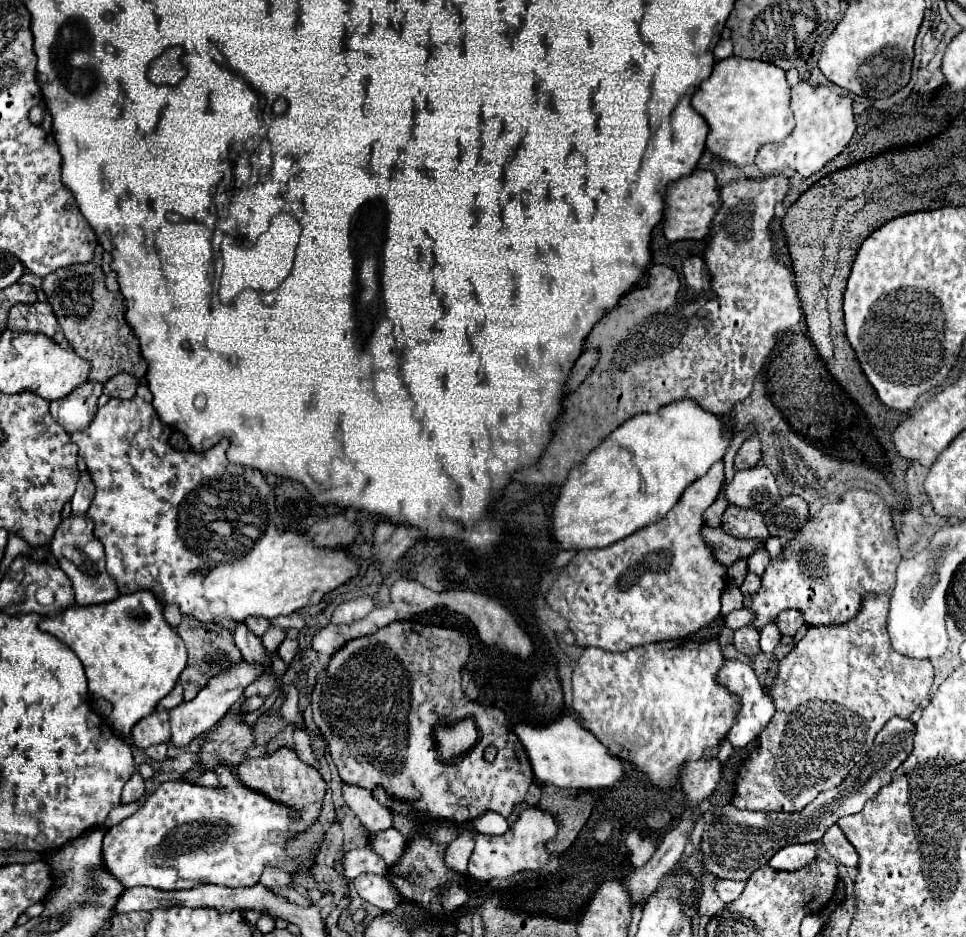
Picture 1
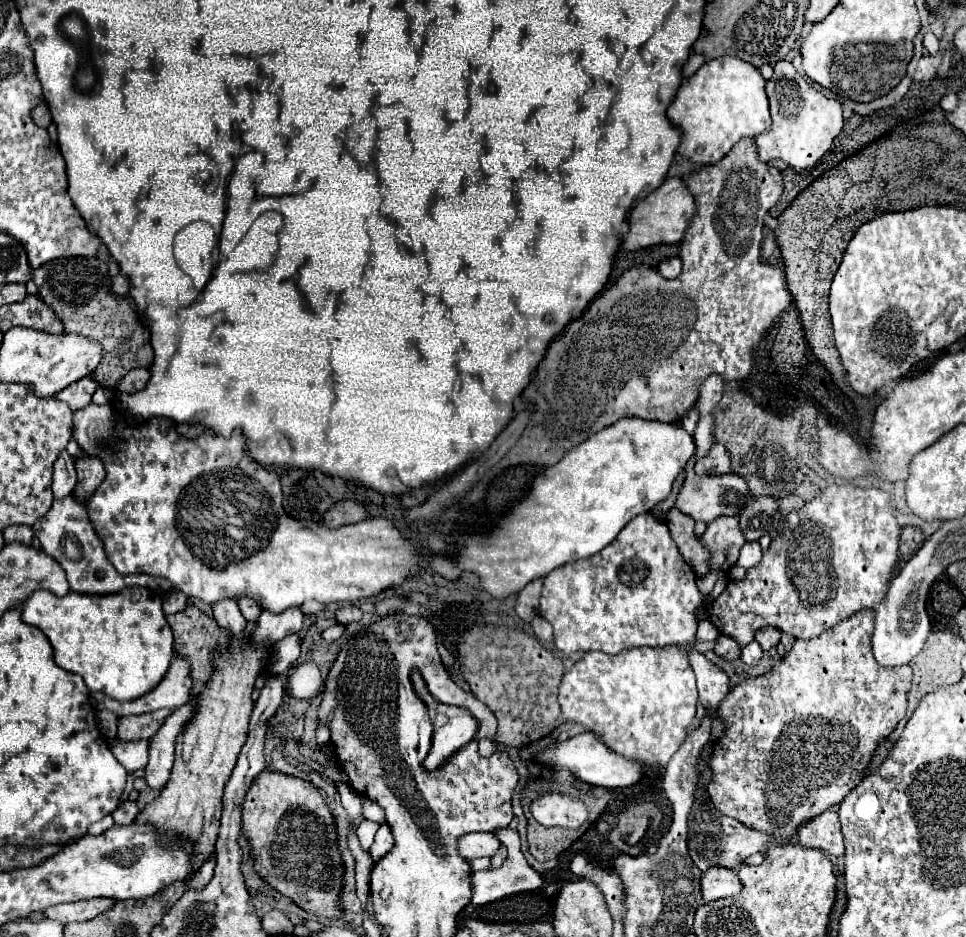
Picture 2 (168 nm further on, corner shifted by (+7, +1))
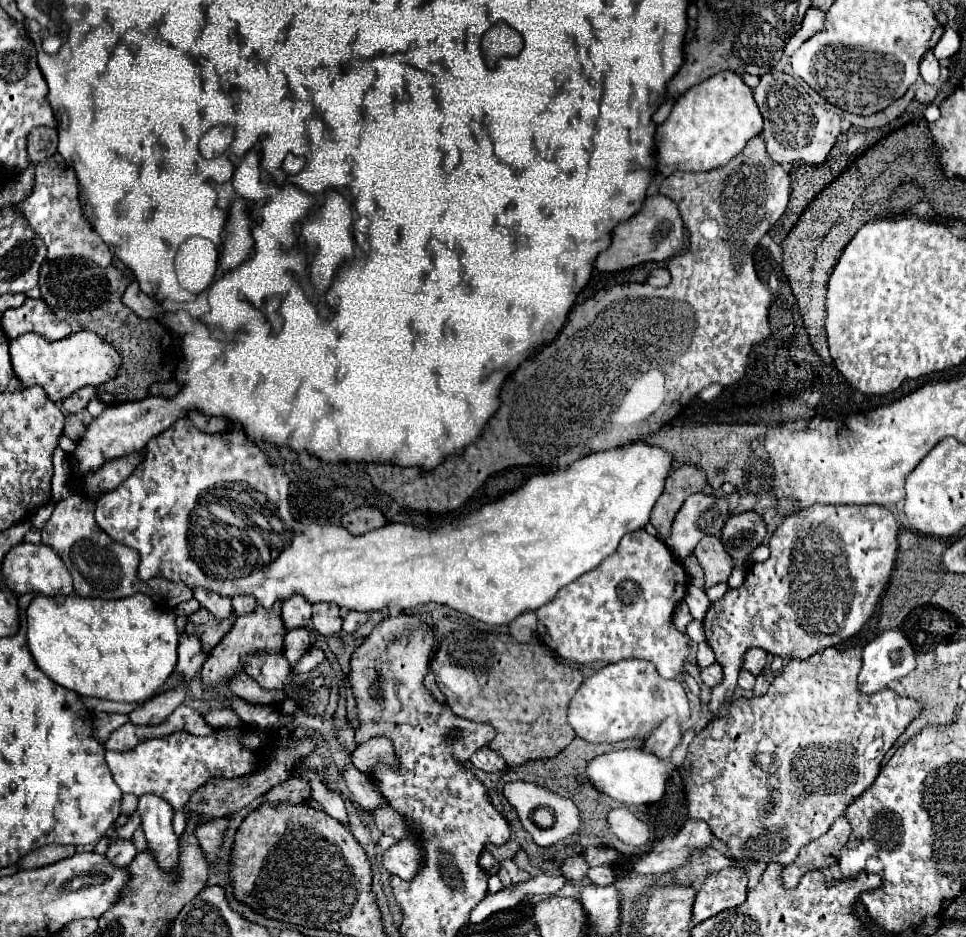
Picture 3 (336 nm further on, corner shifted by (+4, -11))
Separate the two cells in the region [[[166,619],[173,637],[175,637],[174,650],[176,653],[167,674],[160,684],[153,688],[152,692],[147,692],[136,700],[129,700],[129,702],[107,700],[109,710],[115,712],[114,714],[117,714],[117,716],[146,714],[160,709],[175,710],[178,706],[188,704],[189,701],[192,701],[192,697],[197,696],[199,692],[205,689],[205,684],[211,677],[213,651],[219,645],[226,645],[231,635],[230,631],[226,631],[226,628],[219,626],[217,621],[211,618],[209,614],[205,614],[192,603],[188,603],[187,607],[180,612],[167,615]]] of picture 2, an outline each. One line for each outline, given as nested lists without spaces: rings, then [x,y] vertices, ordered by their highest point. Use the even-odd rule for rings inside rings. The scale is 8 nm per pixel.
[[[188,603],[187,607],[180,612],[167,615],[166,619],[173,633],[173,637],[175,637],[175,653],[180,653],[182,656],[189,658],[192,679],[190,694],[192,694],[192,697],[195,697],[205,689],[205,684],[209,681],[209,677],[211,677],[211,673],[213,672],[213,651],[219,645],[226,645],[231,633],[230,631],[226,631],[226,628],[219,626],[217,621],[211,618],[209,614],[205,614],[205,612],[199,610],[192,603]]]
[[[176,653],[160,684],[136,700],[129,702],[107,700],[107,706],[117,716],[146,714],[160,709],[176,709],[192,701],[192,679],[189,658]]]

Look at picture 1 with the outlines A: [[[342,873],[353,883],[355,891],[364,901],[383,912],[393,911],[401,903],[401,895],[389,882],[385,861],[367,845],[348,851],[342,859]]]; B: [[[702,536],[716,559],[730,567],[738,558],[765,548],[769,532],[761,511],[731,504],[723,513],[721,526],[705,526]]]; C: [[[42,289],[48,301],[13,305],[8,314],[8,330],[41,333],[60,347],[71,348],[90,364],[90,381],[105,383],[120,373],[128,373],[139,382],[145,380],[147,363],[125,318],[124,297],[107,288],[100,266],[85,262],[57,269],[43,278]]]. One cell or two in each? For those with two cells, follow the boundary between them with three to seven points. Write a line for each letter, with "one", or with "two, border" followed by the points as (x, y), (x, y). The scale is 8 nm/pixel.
A: two, border (385, 873), (362, 872), (352, 882)
B: two, border (721, 526), (726, 533), (739, 538), (753, 537), (764, 540)
C: two, border (46, 302), (51, 307), (69, 347)

